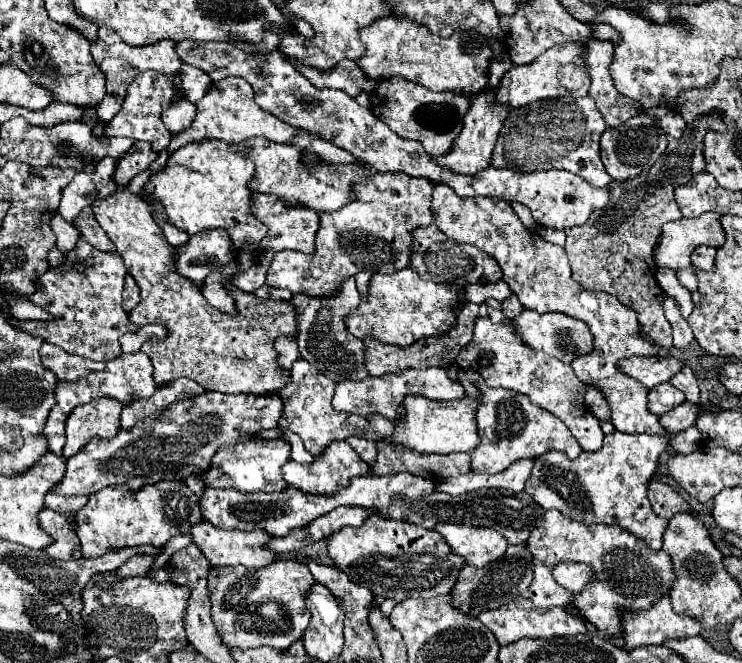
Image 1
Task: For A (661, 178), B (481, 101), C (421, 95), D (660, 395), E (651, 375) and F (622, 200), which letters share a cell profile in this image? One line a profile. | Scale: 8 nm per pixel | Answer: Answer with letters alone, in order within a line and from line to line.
A F
B
C
D
E

